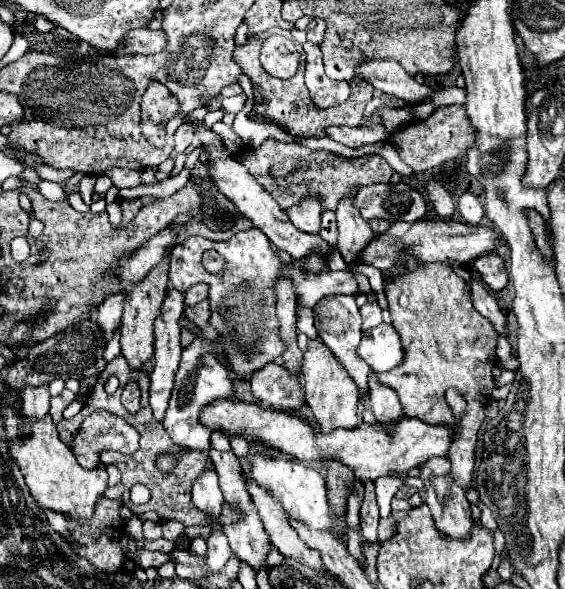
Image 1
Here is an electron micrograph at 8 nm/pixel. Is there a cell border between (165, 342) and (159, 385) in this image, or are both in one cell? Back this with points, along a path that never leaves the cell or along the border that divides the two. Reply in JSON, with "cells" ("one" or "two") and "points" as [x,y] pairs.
{"cells":"one","points":[[165,365]]}

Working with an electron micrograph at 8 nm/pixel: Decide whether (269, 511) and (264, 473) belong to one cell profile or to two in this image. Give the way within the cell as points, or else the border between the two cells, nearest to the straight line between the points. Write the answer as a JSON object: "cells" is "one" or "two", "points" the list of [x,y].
{"cells":"two","points":[[249,475],[251,476],[251,481],[257,484],[257,487],[269,492],[269,495],[274,500],[277,500],[281,507],[284,507],[287,515]]}

